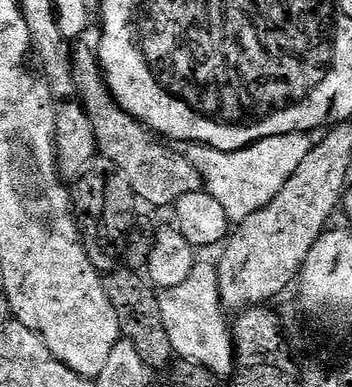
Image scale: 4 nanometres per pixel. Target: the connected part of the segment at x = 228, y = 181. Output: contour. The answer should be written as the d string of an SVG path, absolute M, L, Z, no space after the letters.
M306 133L290 135L274 135L270 139L256 141L238 151L222 151L209 145L189 144L186 149L188 162L196 168L198 175L204 180L204 189L218 203L222 203L229 222L245 221L254 211L262 211L286 187L290 175L298 171L302 159L310 155L313 138Z

